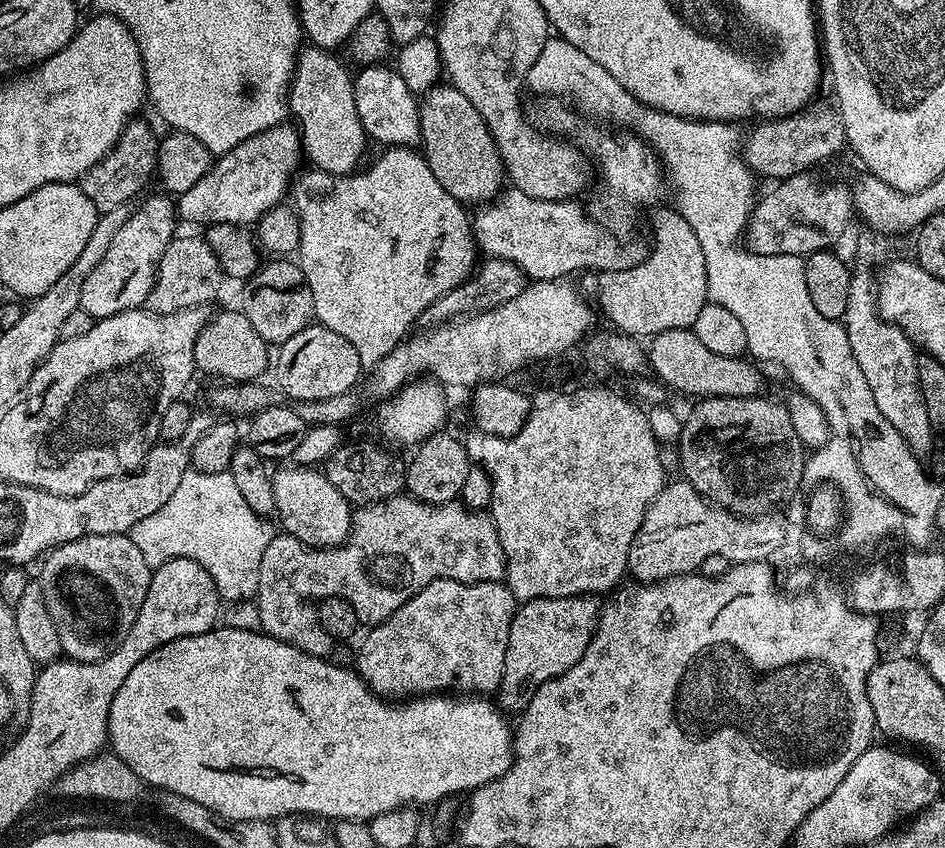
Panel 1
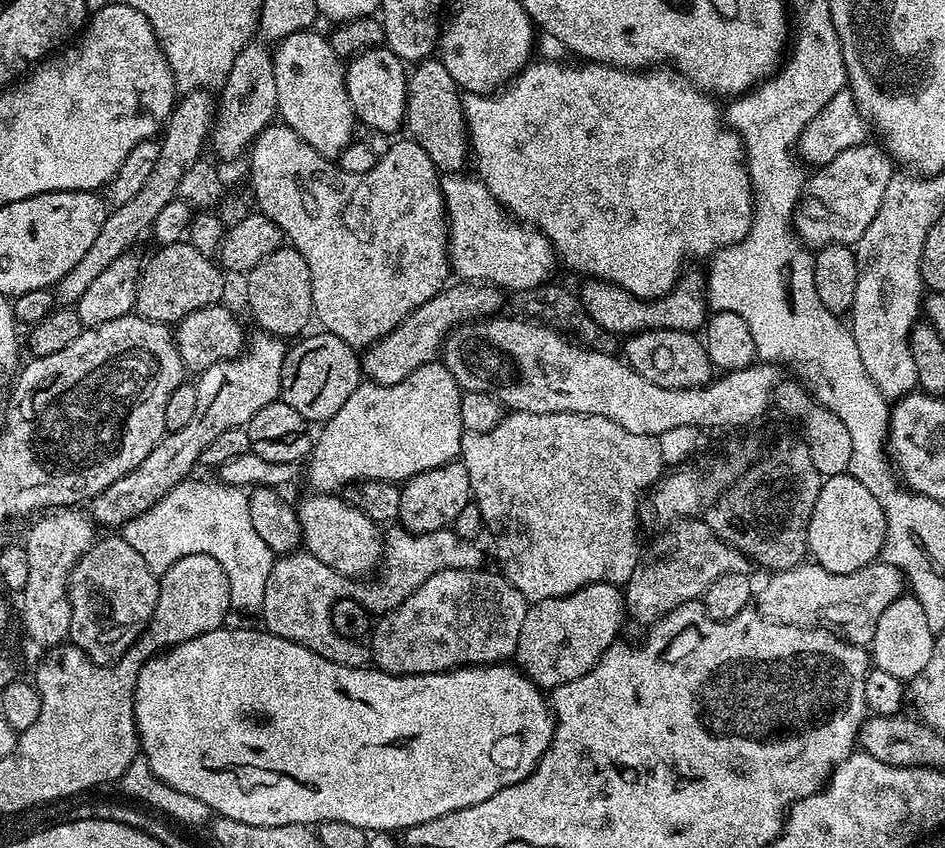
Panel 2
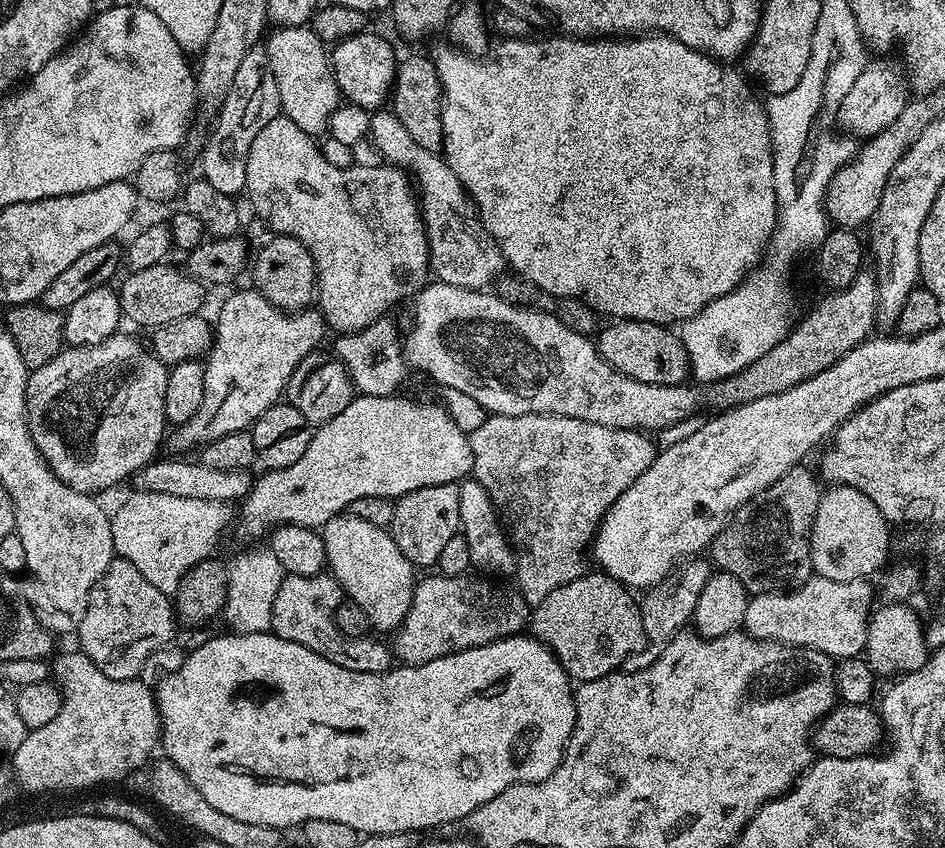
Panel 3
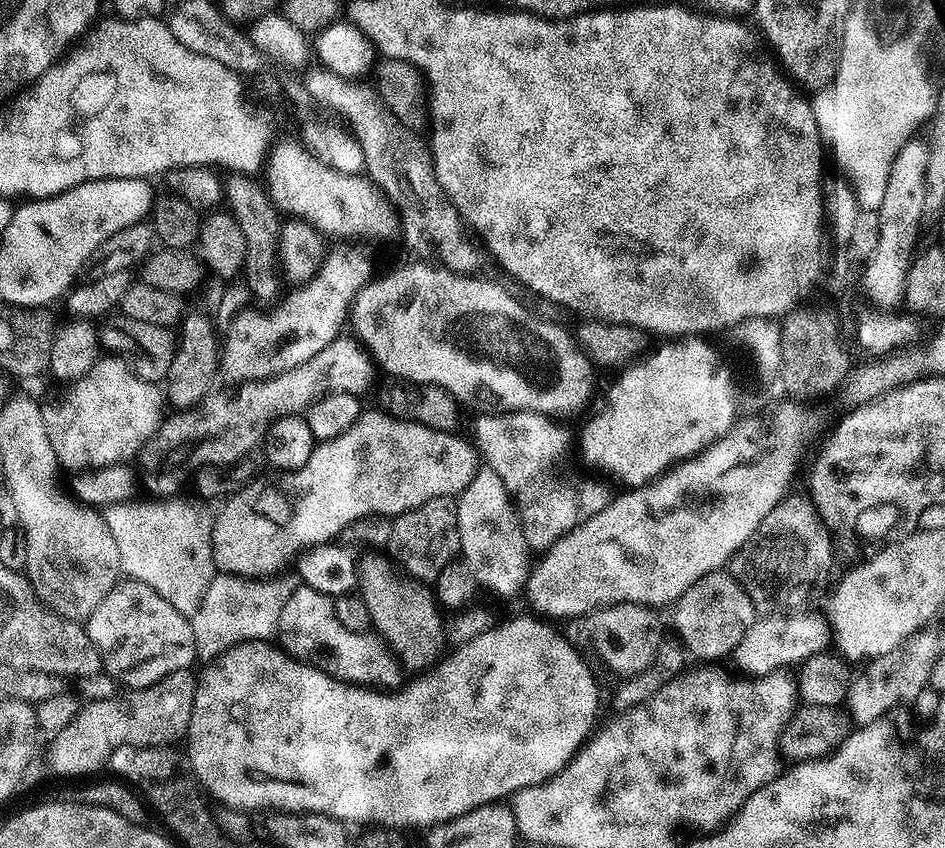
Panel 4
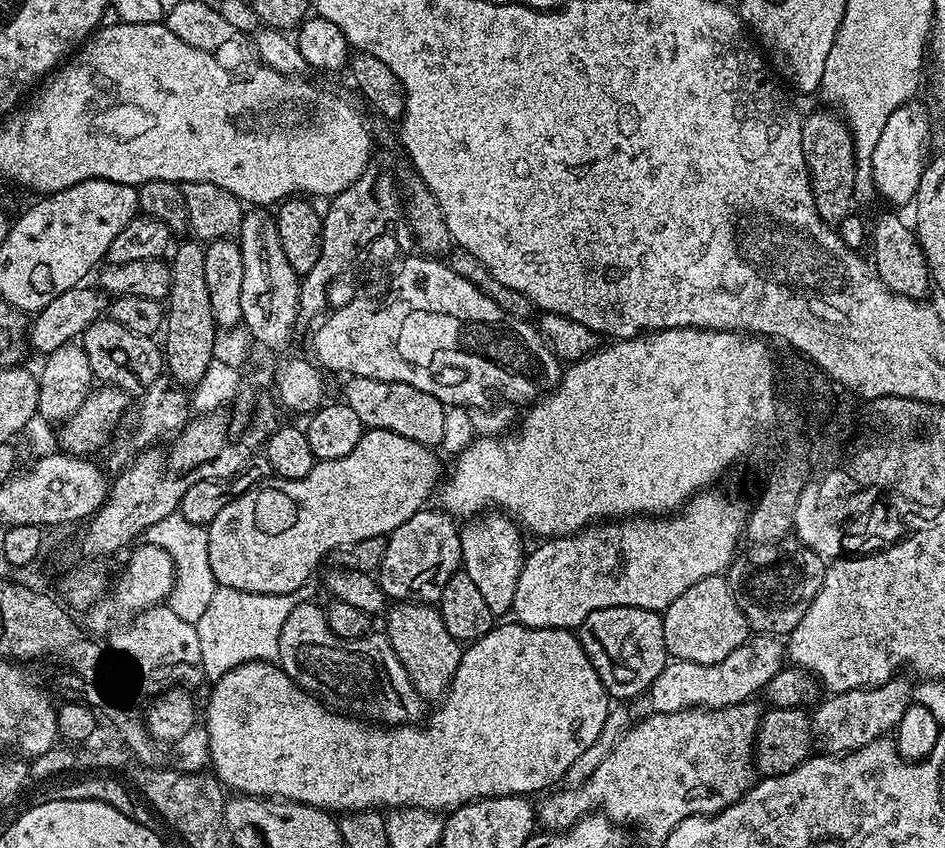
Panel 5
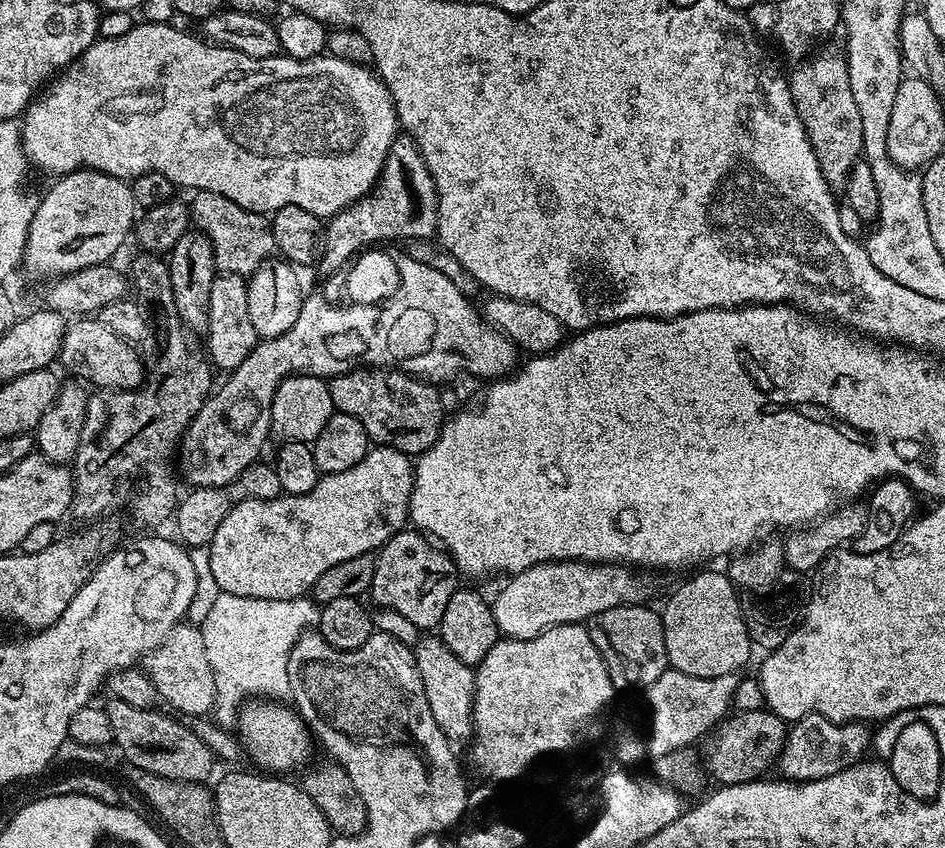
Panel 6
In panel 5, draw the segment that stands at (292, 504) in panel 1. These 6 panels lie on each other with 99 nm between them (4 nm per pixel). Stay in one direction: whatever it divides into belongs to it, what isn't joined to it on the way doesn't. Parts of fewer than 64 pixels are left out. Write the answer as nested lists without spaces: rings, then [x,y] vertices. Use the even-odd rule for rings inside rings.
[[[396,602],[387,609],[387,616],[388,641],[390,646],[394,646],[402,666],[406,666],[406,674],[410,674],[416,692],[425,701],[439,701],[451,686],[454,674],[460,665],[461,641],[455,640],[448,633],[440,617],[439,607],[431,604]]]

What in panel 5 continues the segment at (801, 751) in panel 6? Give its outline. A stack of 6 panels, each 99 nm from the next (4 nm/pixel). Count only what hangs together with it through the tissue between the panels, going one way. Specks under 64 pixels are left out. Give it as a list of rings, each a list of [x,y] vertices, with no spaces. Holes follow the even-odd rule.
[[[894,676],[875,688],[855,688],[825,697],[812,712],[813,735],[819,747],[821,744],[821,749],[829,755],[843,755],[889,735],[912,702],[911,689],[911,683]]]

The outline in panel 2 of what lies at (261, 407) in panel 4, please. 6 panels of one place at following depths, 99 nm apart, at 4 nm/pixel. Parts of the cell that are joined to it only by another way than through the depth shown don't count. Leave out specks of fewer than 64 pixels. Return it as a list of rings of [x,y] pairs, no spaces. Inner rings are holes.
[[[452,282],[430,302],[418,306],[390,334],[362,352],[362,372],[373,384],[397,384],[402,382],[418,366],[433,363],[441,351],[444,337],[454,328],[474,320],[491,318],[505,307],[506,296],[495,284],[483,282]]]

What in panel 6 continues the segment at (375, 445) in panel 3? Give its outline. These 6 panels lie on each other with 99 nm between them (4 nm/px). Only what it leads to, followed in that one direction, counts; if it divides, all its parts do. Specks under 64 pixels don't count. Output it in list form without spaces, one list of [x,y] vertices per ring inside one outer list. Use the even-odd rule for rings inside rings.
[[[372,446],[366,458],[362,458],[354,470],[354,476],[360,480],[324,474],[314,490],[301,496],[281,494],[273,500],[247,500],[235,504],[230,514],[222,518],[222,526],[218,526],[214,538],[206,546],[211,573],[220,591],[238,594],[242,598],[293,600],[311,593],[318,578],[330,567],[358,558],[359,555],[375,553],[395,532],[401,531],[409,523],[408,503],[412,497],[412,476],[408,473],[413,468],[413,461],[398,458],[394,449]],[[400,471],[408,473],[401,480],[396,480]]]

